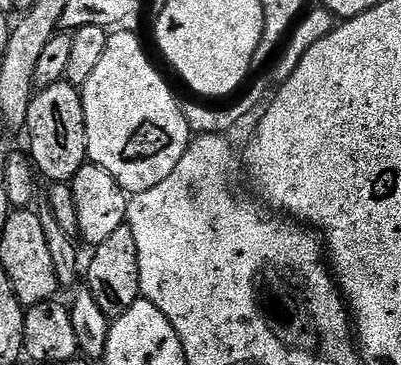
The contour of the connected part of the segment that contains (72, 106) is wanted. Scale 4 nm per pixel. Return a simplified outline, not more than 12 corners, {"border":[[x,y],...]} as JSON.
{"border":[[81,91],[31,99],[28,155],[50,182],[87,163]]}

